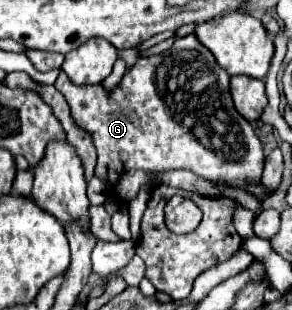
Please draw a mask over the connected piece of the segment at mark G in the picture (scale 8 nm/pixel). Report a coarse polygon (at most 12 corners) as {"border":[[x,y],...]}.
{"border":[[190,33],[112,93],[54,86],[108,197],[186,169],[240,189],[265,160]]}

